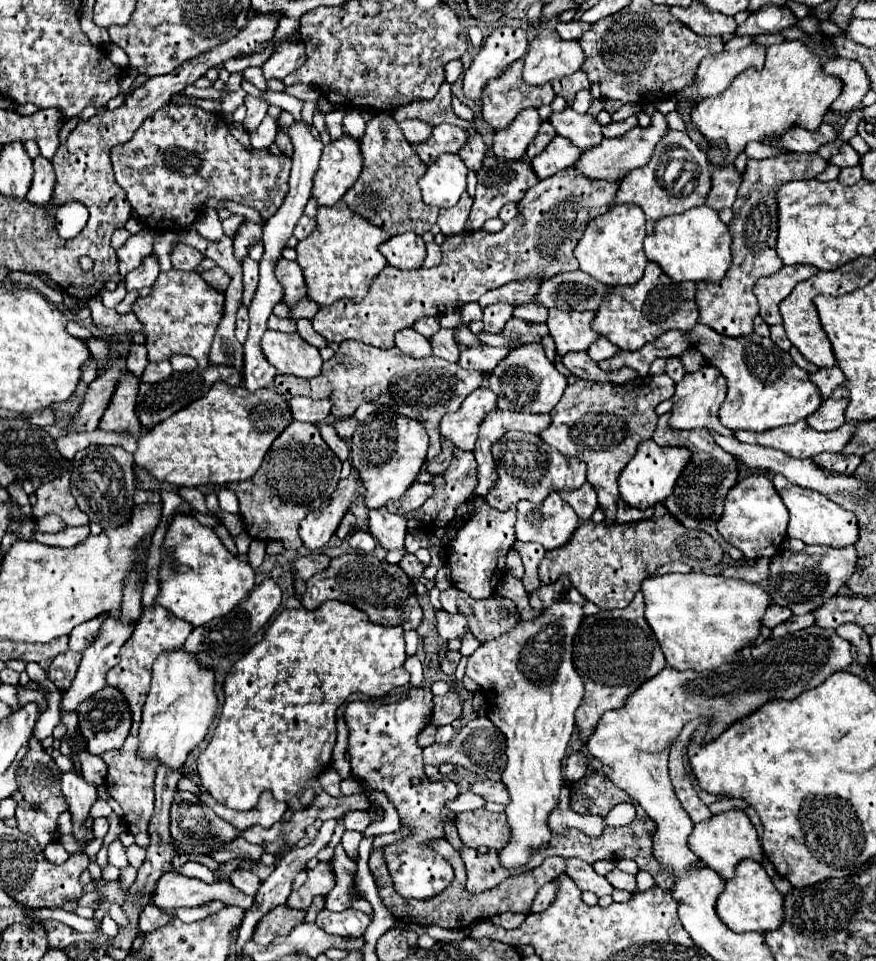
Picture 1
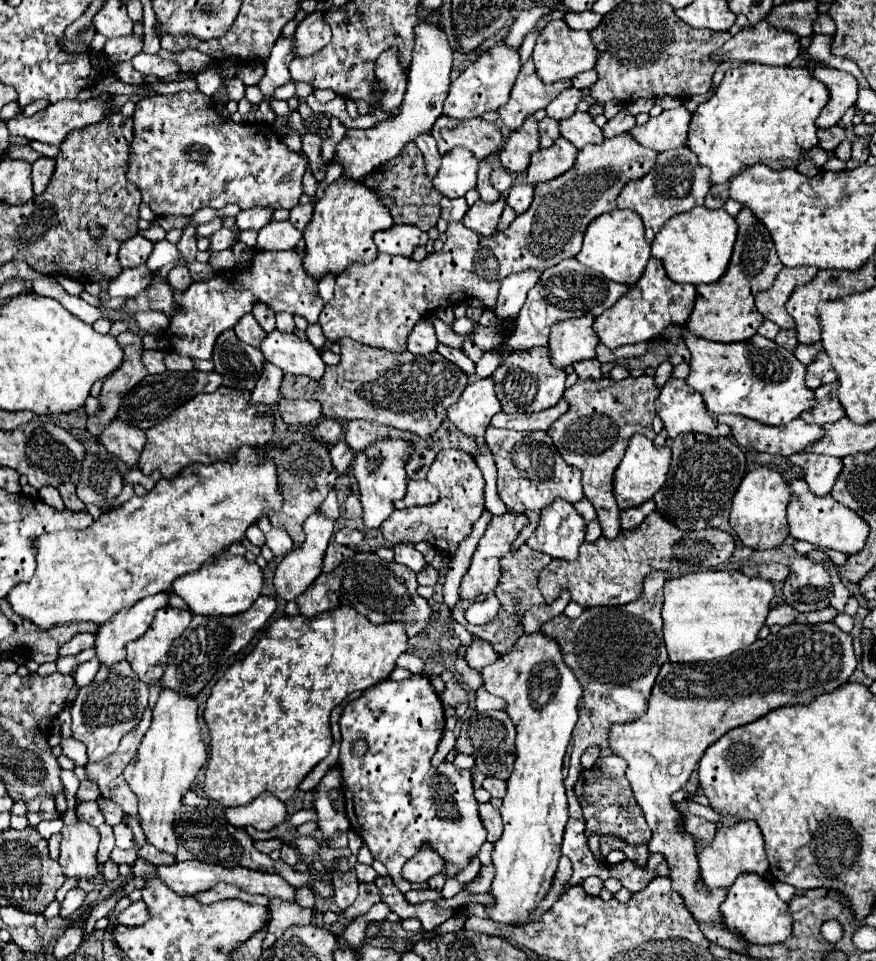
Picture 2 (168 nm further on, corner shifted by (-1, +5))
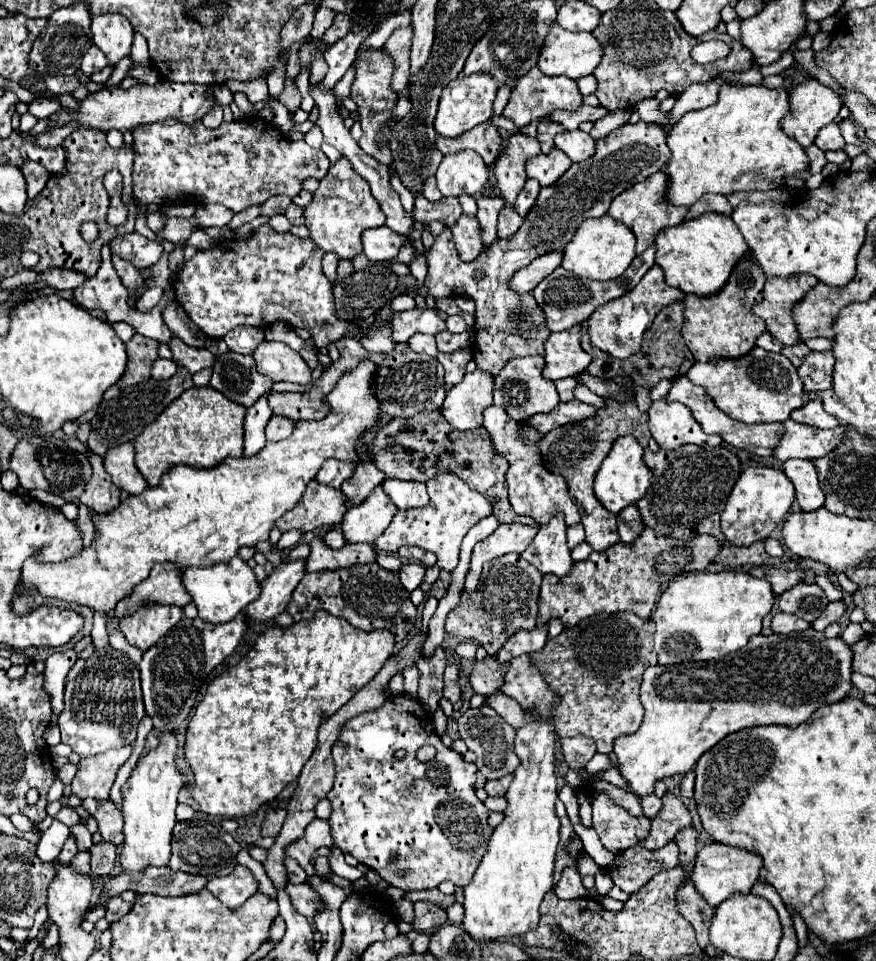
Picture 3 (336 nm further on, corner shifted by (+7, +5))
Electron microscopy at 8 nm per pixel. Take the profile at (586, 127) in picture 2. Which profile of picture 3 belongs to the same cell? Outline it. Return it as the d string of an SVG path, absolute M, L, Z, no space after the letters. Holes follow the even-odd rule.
M582 130L558 134L556 136L556 148L560 148L572 162L588 160L596 152L594 140L590 138L590 134L582 132Z

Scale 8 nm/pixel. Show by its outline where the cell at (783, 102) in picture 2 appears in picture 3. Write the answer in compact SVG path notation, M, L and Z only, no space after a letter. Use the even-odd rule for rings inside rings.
M722 86L718 100L704 110L692 110L682 116L668 132L668 146L672 150L672 158L666 164L666 200L672 206L686 206L690 208L696 200L704 194L722 194L730 196L736 192L766 192L768 188L784 186L786 178L800 176L808 170L808 156L804 148L788 138L782 128L780 120L788 114L788 92L786 90L770 90L766 86Z

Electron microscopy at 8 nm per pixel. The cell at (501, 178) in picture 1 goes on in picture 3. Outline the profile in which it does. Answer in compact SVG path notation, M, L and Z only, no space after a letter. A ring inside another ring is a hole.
M462 216L452 228L452 236L454 236L454 244L458 250L460 260L464 262L472 262L476 260L476 256L482 252L482 242L480 242L480 228L478 228L478 220L470 218L470 216Z

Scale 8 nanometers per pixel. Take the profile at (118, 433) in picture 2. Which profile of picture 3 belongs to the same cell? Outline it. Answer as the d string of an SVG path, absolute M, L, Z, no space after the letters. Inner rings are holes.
M124 442L116 448L112 448L104 458L104 466L106 466L108 474L112 476L112 482L116 488L120 488L132 496L142 494L148 488L148 482L134 466L134 446L130 442Z

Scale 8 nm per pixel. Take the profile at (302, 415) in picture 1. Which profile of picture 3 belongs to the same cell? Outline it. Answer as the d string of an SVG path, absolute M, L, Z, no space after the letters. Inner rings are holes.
M272 416L268 426L266 426L266 440L268 442L278 442L278 440L284 440L292 434L294 430L294 422L284 418L284 416Z

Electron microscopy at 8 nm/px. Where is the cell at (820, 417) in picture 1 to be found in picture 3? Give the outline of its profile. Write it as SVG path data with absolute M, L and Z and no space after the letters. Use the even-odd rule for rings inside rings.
M810 392L808 396L810 398L808 404L794 410L792 420L800 422L800 424L814 426L814 428L834 428L834 426L838 426L838 420L824 412L822 392Z

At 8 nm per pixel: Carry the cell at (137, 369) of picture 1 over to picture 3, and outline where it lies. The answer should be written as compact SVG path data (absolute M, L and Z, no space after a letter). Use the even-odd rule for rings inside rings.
M158 358L154 362L154 368L152 368L152 376L156 380L168 380L174 376L174 372L178 370L178 366L172 362L172 360L164 360L164 358Z

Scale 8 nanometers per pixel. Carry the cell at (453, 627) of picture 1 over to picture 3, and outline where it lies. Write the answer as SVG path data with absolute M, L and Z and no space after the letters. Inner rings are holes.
M488 656L486 660L474 664L474 672L470 674L470 684L476 694L492 696L500 692L500 686L504 686L506 672L508 664L500 664L494 656Z

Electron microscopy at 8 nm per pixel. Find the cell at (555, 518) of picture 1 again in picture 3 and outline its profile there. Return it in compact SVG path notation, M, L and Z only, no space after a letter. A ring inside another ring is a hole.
M562 514L540 526L532 544L522 552L522 558L534 564L542 574L568 576L574 562L566 546L566 524Z

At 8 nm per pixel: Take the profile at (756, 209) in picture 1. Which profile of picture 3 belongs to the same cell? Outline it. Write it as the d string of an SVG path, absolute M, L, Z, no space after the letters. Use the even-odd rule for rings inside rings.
M748 258L734 268L728 284L718 294L710 298L688 294L684 298L686 310L682 336L696 362L710 362L716 358L740 358L756 346L758 336L766 332L766 324L756 314L752 314L752 306L762 300L764 282L766 276L760 264L754 258Z

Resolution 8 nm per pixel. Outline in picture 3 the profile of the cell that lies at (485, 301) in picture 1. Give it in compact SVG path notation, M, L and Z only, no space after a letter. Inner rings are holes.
M448 316L446 318L446 330L452 332L452 334L456 334L456 332L466 332L468 326L466 326L466 322L464 322L462 316Z

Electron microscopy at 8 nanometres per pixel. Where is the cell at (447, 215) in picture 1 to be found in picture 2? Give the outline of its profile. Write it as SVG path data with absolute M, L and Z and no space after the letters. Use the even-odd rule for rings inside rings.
M442 197L440 208L440 216L442 216L446 222L460 222L460 220L466 216L466 212L468 212L468 204L466 204L464 197L458 199Z

